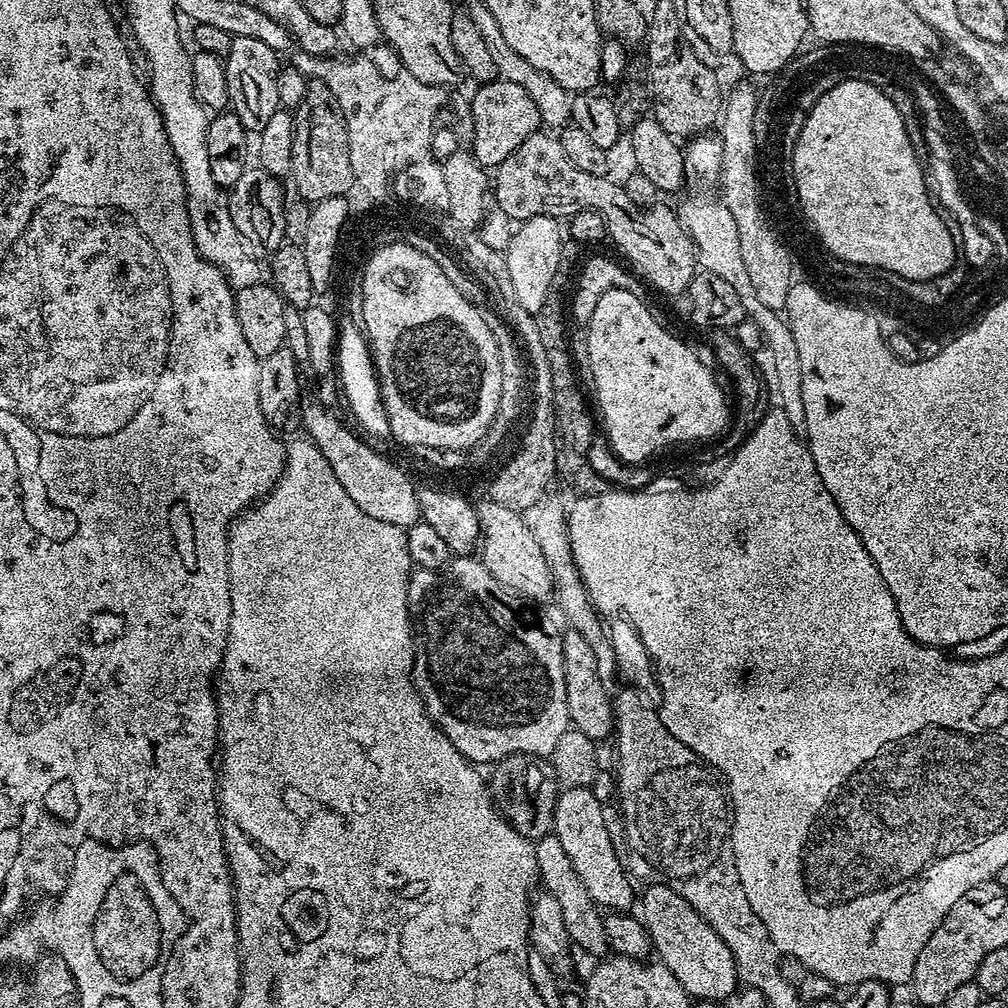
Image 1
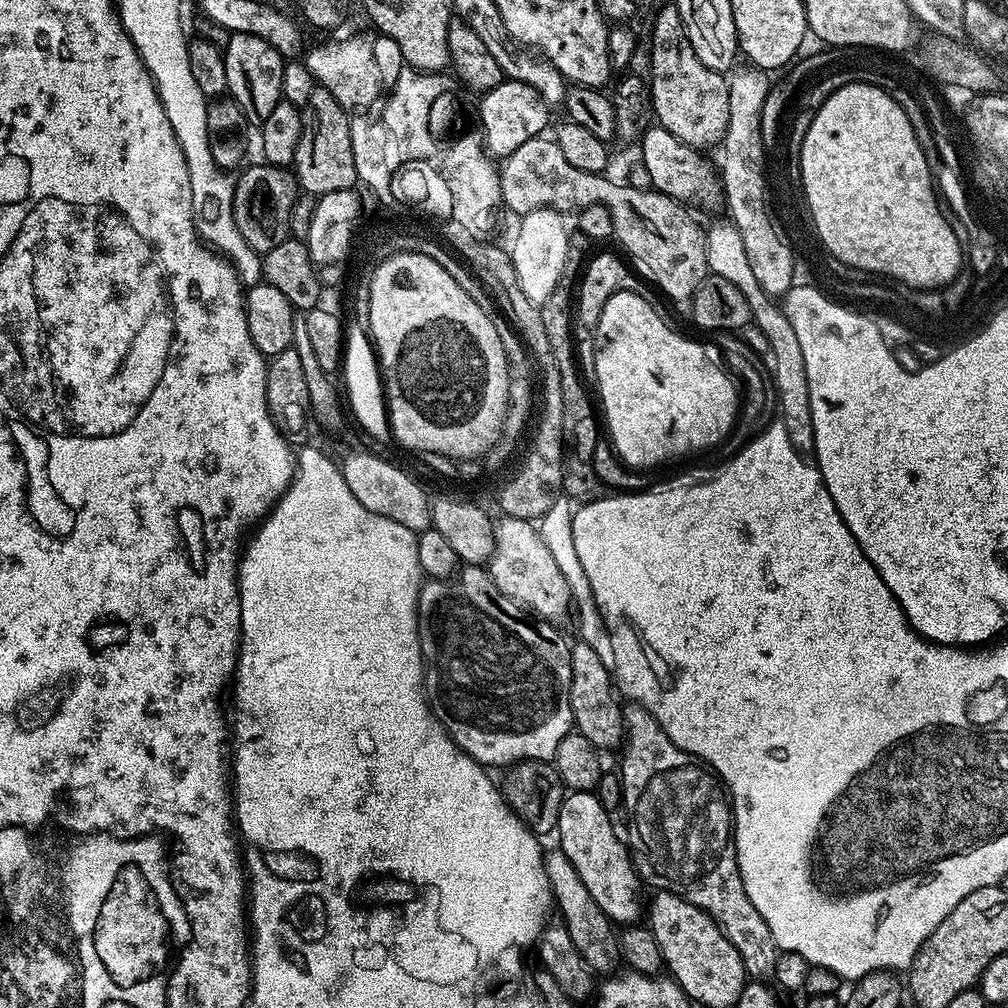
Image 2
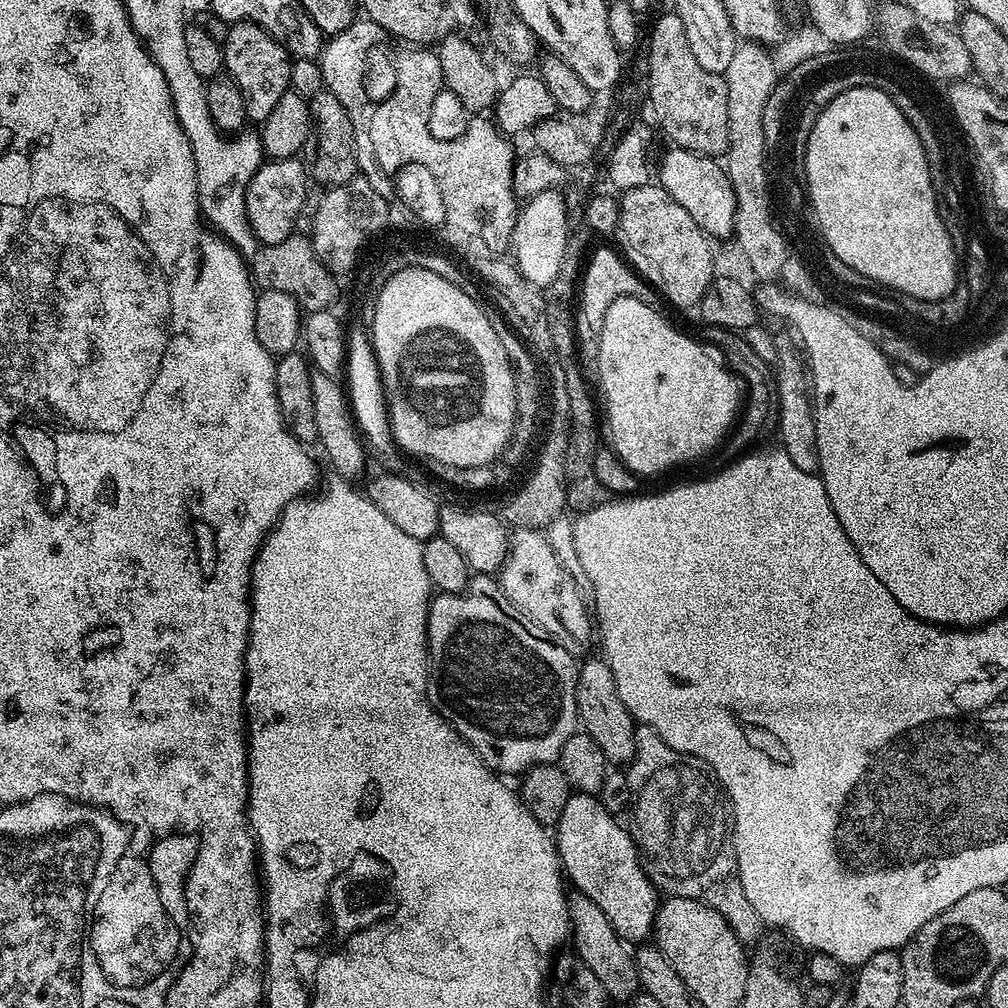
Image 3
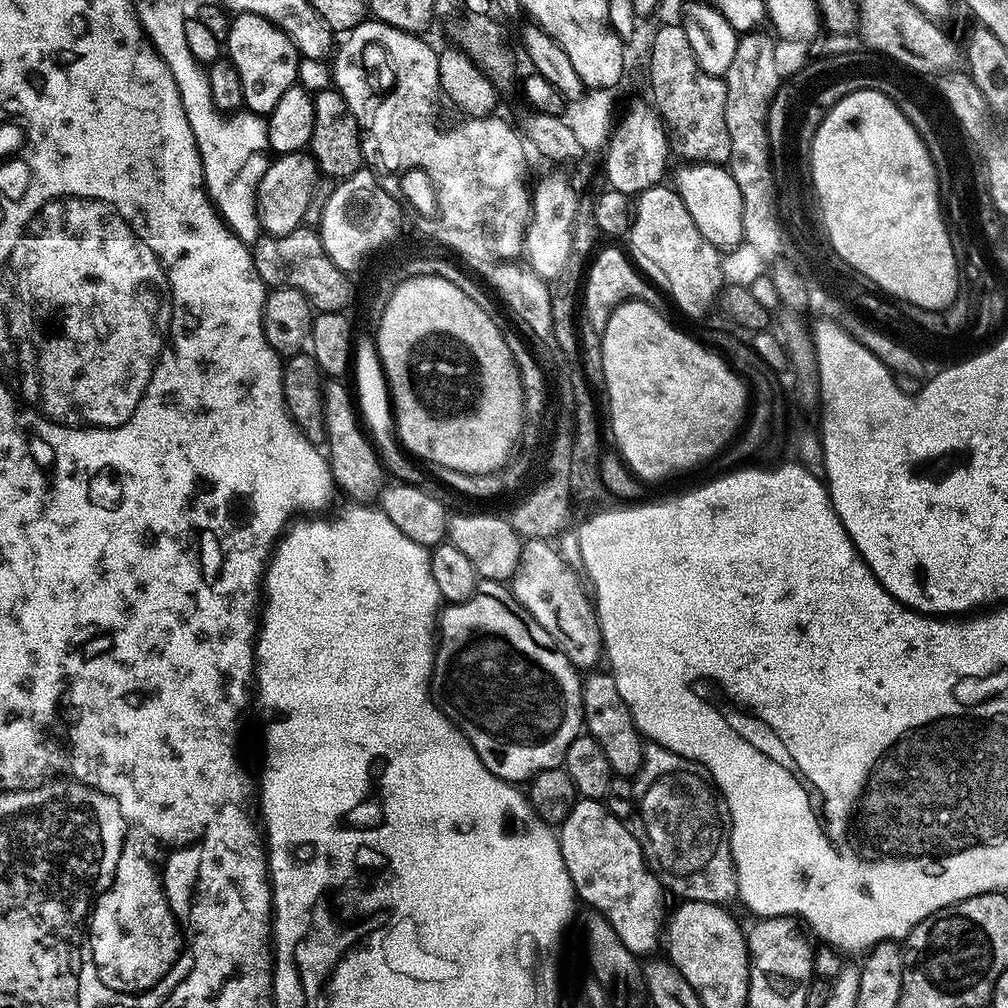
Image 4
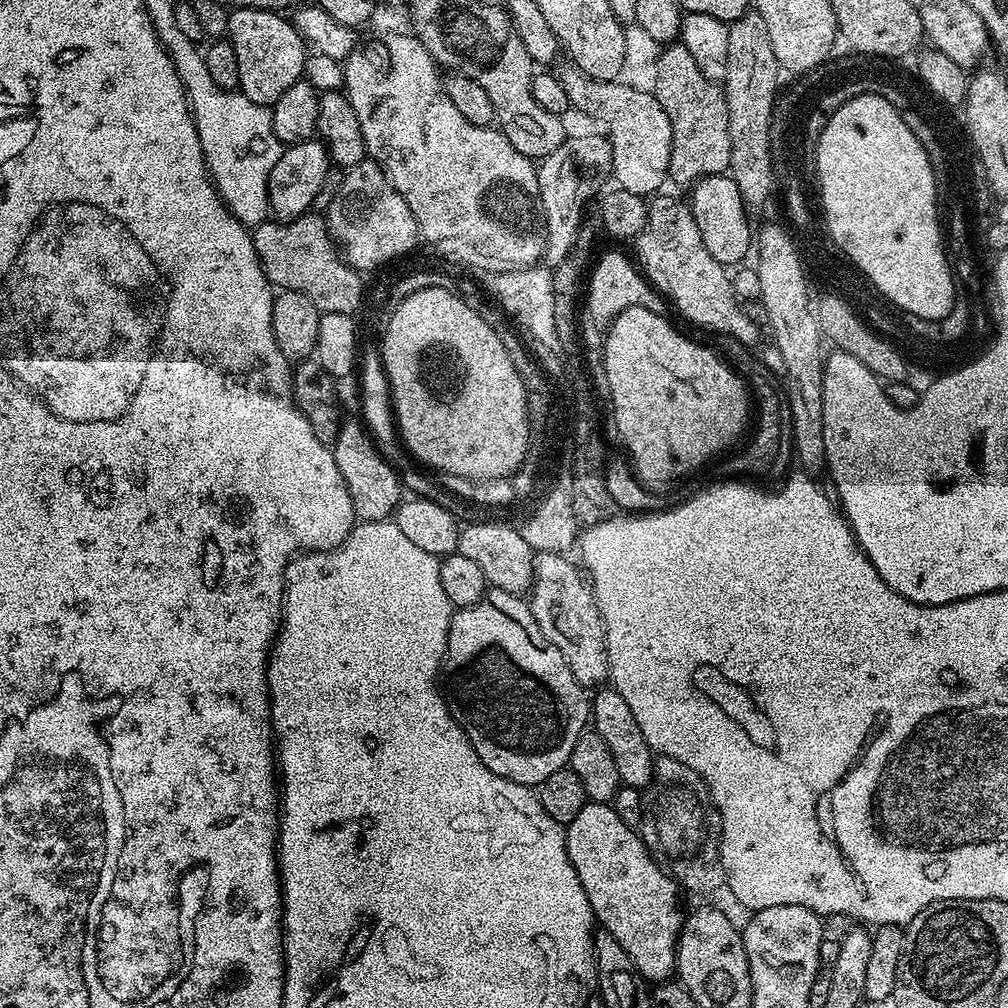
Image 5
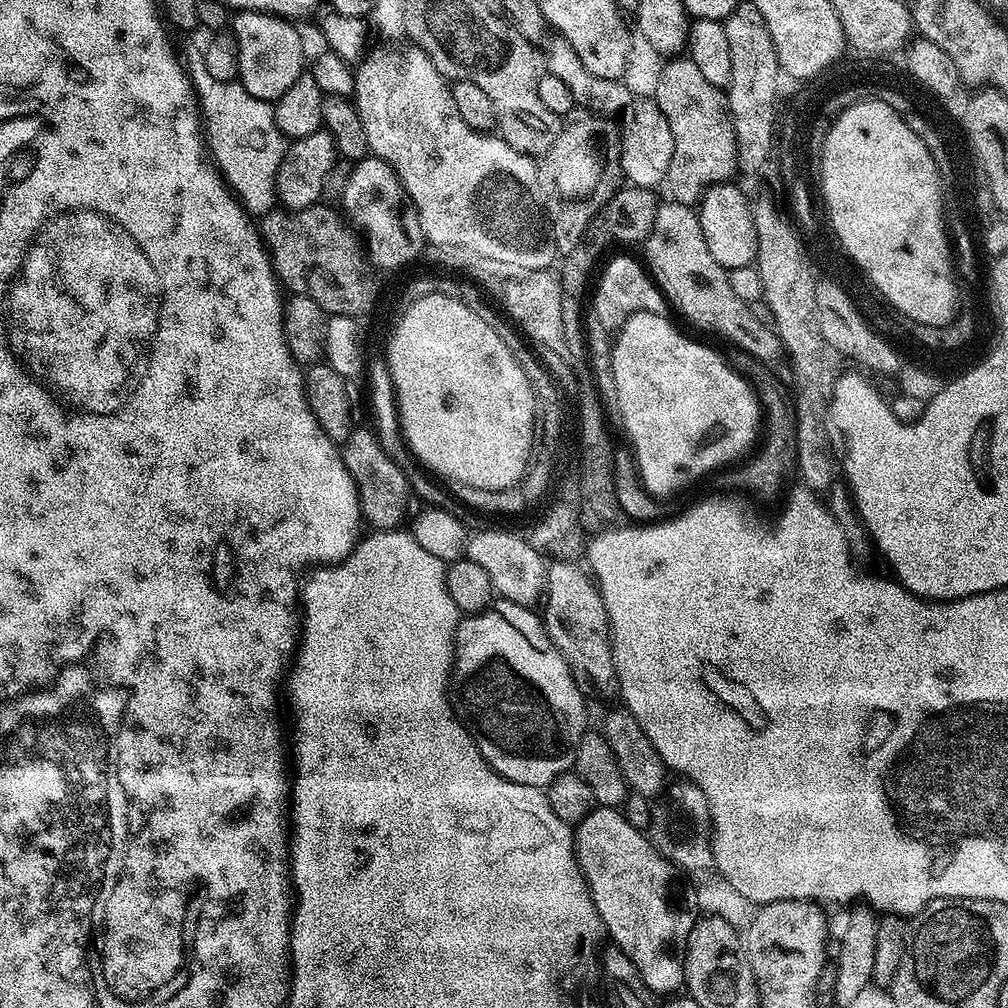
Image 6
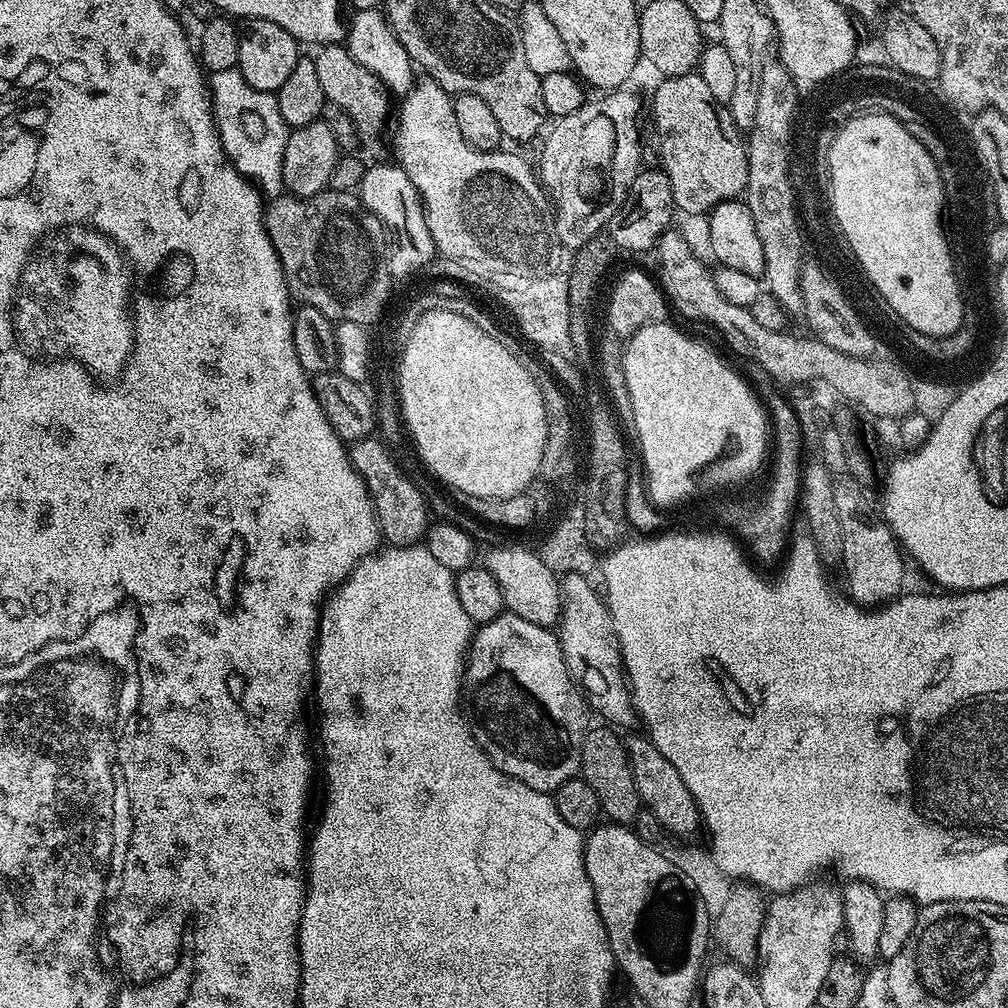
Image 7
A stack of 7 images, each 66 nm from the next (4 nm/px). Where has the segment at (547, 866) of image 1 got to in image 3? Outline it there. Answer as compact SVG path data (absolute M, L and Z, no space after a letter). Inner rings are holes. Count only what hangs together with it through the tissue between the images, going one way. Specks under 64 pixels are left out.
M575 890L569 891L567 898L566 920L570 925L570 936L572 932L572 940L576 943L574 945L576 955L582 958L582 962L586 962L586 966L590 966L590 970L594 970L595 976L600 979L602 986L608 991L609 997L613 1001L631 1000L633 996L637 995L640 979L638 979L636 969L636 957L630 951L629 945L616 933L610 918L606 918L606 914L602 914L598 902L590 902L590 898L586 898L586 894Z

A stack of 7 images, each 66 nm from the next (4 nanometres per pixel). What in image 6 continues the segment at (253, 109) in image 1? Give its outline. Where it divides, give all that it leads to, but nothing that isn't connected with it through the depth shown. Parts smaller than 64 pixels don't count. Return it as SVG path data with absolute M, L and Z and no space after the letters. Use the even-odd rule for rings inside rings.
M237 11L230 20L230 31L236 45L238 46L238 70L240 75L238 83L244 87L254 98L275 102L298 82L298 78L306 70L306 60L304 64L304 40L300 37L300 32L295 28L291 19L282 16L272 16L268 12L246 12Z

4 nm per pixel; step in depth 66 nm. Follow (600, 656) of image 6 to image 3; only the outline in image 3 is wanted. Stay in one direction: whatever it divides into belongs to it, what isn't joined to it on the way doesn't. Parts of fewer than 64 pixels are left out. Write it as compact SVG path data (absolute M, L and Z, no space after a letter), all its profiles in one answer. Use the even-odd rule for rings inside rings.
M518 528L511 533L508 557L504 560L504 567L498 573L498 583L506 598L514 602L523 612L527 612L546 634L550 634L574 658L584 658L589 655L588 647L592 644L592 628L594 632L594 616L584 605L584 596L580 593L580 588L576 585L576 580L564 569L564 564L560 561L560 556L548 545L548 540L544 537L543 531L535 528Z

